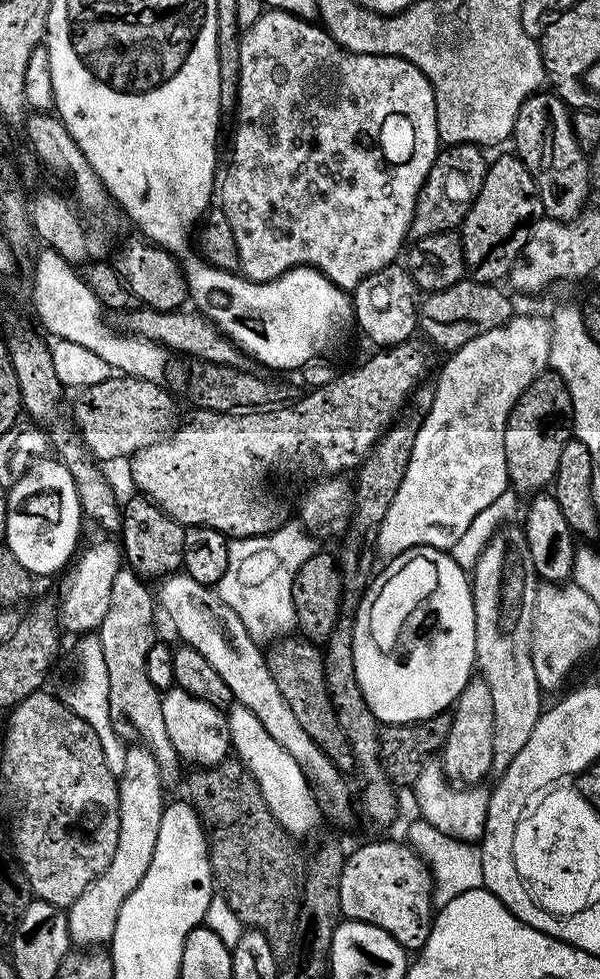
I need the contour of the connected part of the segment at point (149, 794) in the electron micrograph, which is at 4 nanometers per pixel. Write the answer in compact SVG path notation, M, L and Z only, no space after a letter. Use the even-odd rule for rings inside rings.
M134 744L126 749L124 772L119 776L119 830L118 845L110 866L78 898L67 911L71 943L76 946L104 946L114 934L118 922L118 910L122 902L134 894L134 886L142 882L150 858L154 858L154 845L158 841L158 830L161 829L161 814L165 807L162 800L164 789L159 772L159 764L150 749L142 744Z

